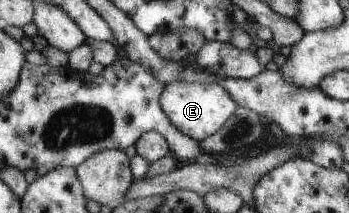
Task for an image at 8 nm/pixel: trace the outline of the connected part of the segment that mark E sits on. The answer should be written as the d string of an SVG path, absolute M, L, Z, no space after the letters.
M185 81L169 83L160 95L160 106L175 127L198 142L203 142L207 137L212 137L212 134L219 133L240 108L230 92L219 83Z

